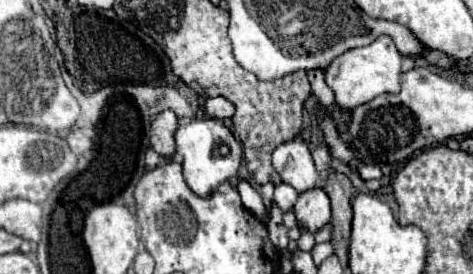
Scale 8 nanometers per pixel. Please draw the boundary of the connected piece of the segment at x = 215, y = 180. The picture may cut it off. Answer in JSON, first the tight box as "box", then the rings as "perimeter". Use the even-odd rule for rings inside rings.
{"box":[175,117,243,197],"perimeter":[[[203,117],[203,119],[193,119],[187,125],[179,125],[175,131],[175,141],[177,141],[177,153],[183,157],[185,181],[193,189],[193,193],[207,197],[219,183],[237,177],[243,159],[243,149],[221,119]]]}

